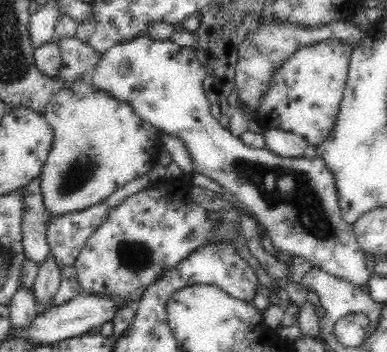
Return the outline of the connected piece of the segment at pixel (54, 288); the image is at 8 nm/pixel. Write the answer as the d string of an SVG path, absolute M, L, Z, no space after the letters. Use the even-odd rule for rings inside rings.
M49 254L38 268L33 292L39 313L45 313L49 308L55 306L52 303L62 282L61 272L55 264L52 254Z

